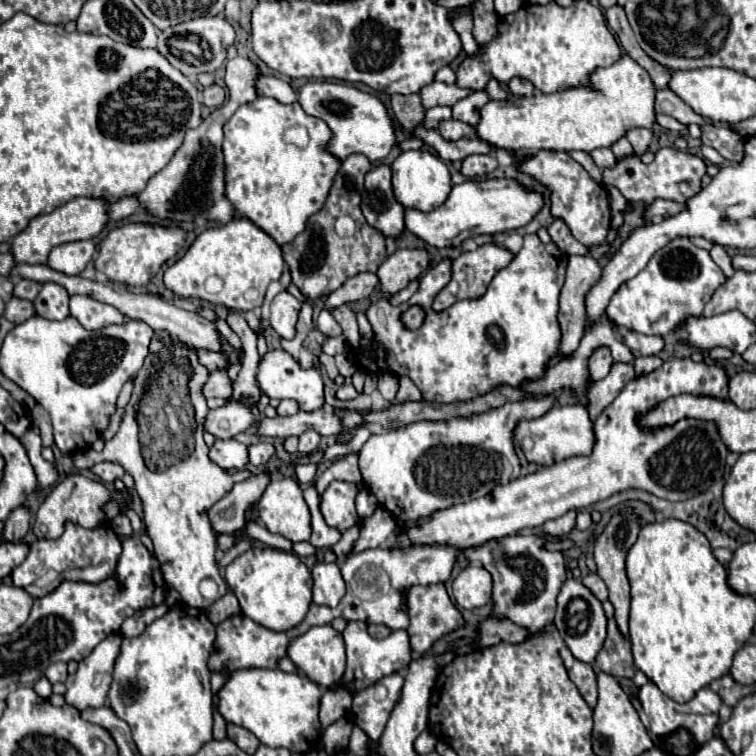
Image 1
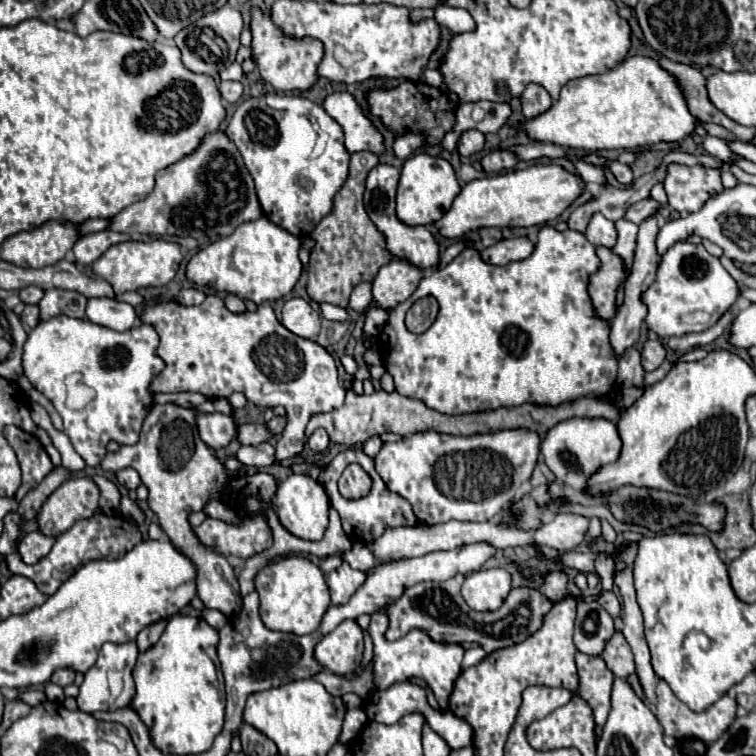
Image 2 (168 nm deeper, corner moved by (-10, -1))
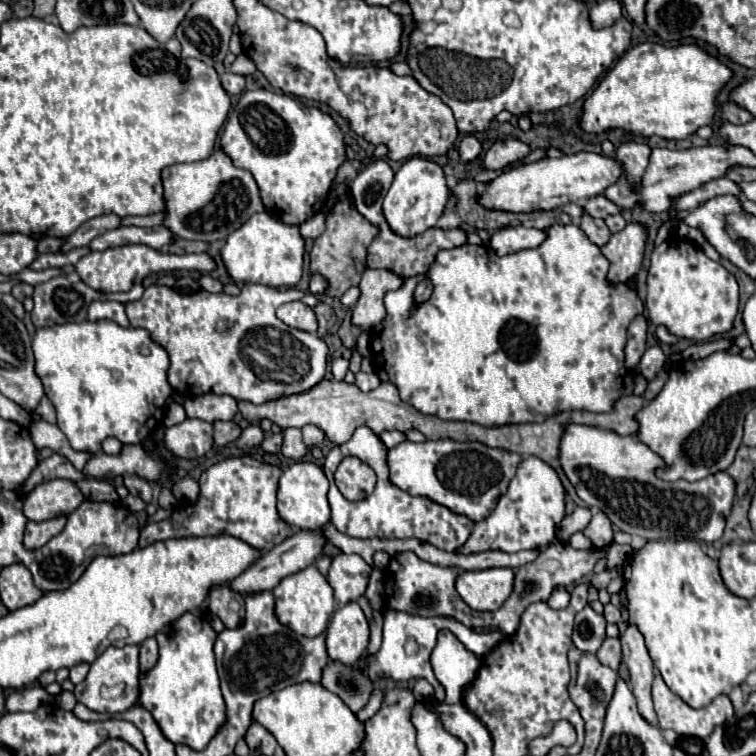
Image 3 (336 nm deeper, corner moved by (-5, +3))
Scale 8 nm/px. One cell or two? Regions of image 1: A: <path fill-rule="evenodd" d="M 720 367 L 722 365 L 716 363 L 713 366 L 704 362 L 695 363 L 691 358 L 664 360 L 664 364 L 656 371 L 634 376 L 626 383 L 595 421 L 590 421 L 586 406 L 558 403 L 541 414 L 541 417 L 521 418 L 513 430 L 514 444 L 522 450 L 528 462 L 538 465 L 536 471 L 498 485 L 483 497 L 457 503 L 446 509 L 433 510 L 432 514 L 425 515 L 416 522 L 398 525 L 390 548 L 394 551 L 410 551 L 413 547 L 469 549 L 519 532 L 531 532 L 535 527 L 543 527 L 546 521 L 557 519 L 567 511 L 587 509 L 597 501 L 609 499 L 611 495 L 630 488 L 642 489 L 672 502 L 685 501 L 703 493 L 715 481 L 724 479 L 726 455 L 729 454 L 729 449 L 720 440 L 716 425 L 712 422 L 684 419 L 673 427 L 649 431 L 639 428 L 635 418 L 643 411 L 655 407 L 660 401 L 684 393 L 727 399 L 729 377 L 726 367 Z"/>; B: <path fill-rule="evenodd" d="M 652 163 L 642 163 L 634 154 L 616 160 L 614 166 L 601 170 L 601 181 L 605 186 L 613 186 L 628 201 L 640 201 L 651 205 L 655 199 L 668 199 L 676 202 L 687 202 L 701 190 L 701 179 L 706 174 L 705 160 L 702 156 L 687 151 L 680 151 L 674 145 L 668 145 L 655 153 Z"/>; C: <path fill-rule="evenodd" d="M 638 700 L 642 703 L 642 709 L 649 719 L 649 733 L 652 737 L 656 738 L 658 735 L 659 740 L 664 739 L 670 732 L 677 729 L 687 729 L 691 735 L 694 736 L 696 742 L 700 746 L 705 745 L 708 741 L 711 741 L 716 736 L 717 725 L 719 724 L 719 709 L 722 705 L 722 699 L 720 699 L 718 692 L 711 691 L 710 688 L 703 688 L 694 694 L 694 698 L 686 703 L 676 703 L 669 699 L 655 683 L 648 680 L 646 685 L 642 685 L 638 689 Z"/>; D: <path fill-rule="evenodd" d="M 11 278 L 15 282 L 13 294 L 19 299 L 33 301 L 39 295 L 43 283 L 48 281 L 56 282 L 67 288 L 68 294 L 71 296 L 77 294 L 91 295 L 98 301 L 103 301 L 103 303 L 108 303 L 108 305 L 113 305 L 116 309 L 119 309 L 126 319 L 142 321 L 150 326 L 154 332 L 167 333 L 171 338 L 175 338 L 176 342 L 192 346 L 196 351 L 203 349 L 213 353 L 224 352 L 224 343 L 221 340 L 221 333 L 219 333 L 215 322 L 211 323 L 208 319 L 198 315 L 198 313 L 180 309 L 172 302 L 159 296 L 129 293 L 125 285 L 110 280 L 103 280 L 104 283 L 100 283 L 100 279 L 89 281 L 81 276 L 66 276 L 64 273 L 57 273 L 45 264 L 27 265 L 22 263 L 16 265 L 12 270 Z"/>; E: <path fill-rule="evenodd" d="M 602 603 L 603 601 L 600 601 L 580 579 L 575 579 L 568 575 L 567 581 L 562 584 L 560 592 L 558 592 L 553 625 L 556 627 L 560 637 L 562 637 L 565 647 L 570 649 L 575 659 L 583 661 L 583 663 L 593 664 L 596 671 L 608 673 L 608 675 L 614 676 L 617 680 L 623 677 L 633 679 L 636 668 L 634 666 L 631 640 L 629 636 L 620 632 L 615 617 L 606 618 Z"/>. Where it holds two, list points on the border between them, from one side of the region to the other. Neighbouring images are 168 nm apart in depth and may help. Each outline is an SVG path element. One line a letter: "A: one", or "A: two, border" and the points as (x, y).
A: two, border (593, 421), (593, 444), (590, 452), (569, 456), (538, 466)
B: one
C: one
D: two, border (14, 280), (20, 277), (32, 278), (41, 284)
E: two, border (607, 619), (606, 636), (595, 656), (594, 664)

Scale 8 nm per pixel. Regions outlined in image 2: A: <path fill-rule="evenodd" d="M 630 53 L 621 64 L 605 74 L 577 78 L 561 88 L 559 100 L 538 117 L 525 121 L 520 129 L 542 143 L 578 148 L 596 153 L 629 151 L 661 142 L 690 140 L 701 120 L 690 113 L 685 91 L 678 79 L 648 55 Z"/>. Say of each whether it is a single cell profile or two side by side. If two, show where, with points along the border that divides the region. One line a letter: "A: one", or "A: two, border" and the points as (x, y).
A: one

